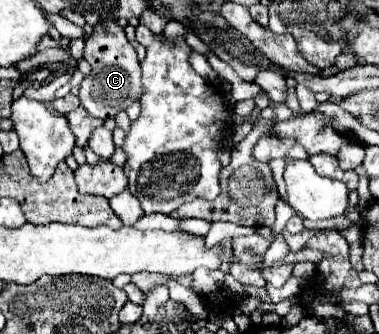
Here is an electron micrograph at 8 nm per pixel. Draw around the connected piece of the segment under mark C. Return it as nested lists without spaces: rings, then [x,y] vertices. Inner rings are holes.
[[[98,22],[94,26],[94,32],[86,40],[84,48],[84,60],[90,62],[92,70],[84,80],[80,82],[80,104],[82,108],[94,116],[94,118],[114,118],[116,112],[126,110],[132,102],[138,100],[142,94],[142,82],[140,82],[140,64],[136,58],[134,46],[128,42],[124,30],[114,22]]]

